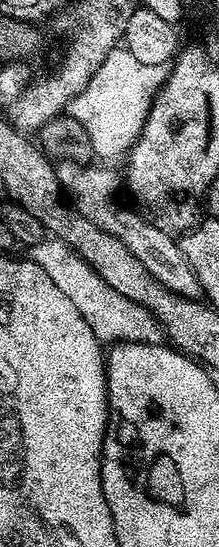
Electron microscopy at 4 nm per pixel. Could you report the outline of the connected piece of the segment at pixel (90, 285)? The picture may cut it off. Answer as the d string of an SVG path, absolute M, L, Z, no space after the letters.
M53 236L47 237L45 241L36 243L35 246L29 247L28 257L31 262L40 264L44 272L48 272L52 284L76 304L80 311L80 316L92 328L98 341L103 344L117 344L119 342L152 342L155 344L163 341L162 326L154 317L148 308L136 304L136 300L128 300L128 296L120 296L97 274L93 268L87 264L77 252L68 244L64 244L58 238Z

